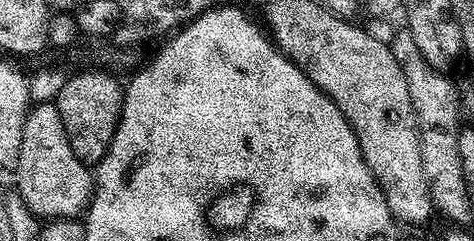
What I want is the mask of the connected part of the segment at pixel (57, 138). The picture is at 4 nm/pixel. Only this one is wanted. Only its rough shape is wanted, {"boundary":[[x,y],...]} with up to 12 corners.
{"boundary":[[57,103],[26,113],[17,195],[43,221],[89,208]]}

